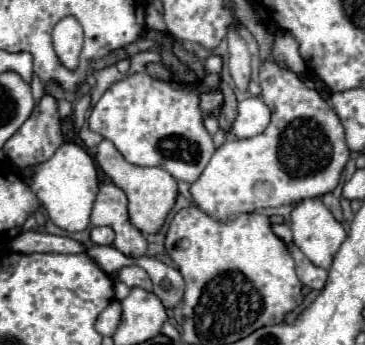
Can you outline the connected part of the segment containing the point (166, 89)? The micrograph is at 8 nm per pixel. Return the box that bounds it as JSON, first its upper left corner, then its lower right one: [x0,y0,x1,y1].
[89,72,215,184]

